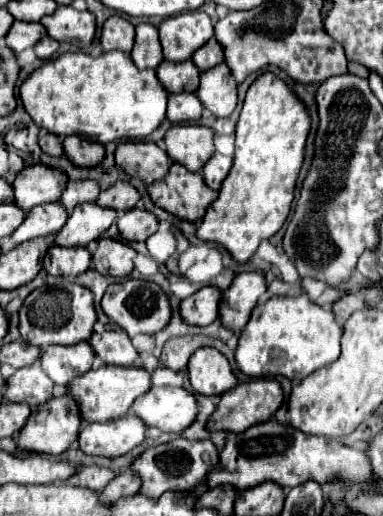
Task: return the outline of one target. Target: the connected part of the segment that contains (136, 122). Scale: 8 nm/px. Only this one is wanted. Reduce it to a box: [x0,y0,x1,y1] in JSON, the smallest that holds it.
[20,52,168,144]

